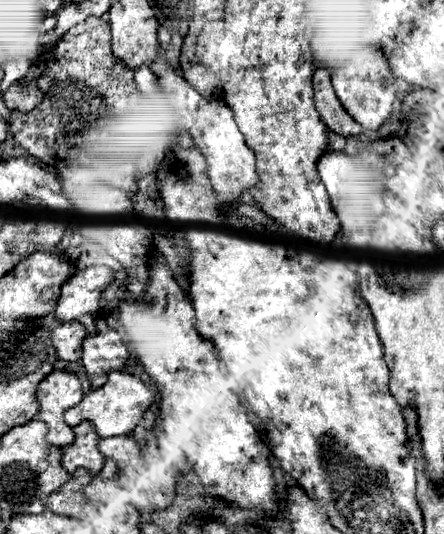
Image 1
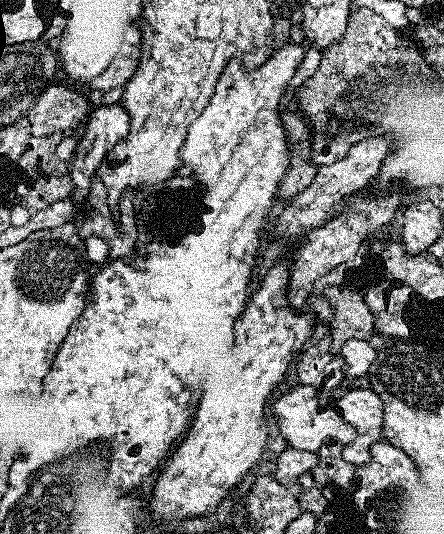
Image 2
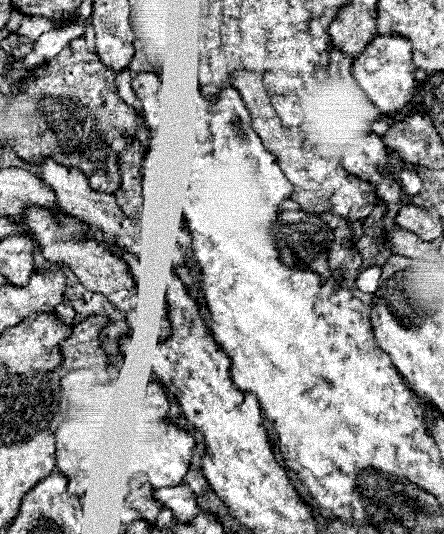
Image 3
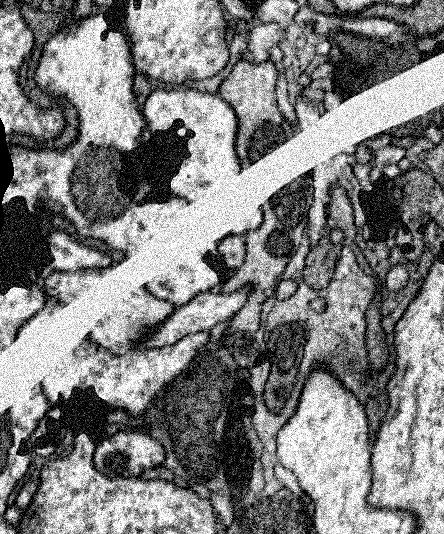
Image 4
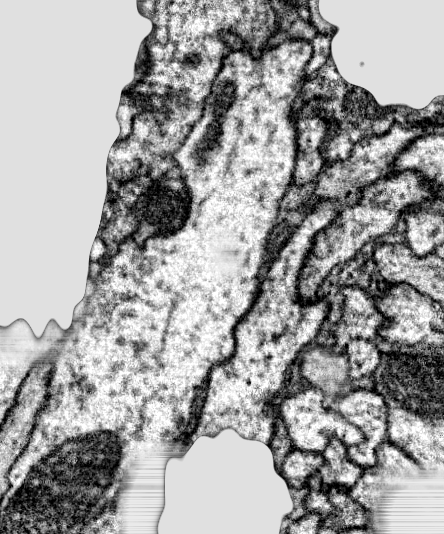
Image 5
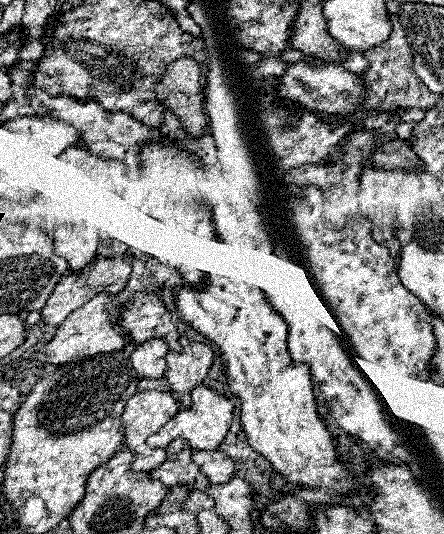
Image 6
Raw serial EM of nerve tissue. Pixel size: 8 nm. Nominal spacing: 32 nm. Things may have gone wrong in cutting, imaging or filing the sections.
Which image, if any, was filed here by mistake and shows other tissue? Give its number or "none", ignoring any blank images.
4

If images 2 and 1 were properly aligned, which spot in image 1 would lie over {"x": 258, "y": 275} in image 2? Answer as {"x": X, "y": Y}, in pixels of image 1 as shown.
{"x": 174, "y": 261}

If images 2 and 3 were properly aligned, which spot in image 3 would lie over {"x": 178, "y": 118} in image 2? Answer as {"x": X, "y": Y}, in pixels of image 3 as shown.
{"x": 289, "y": 151}

